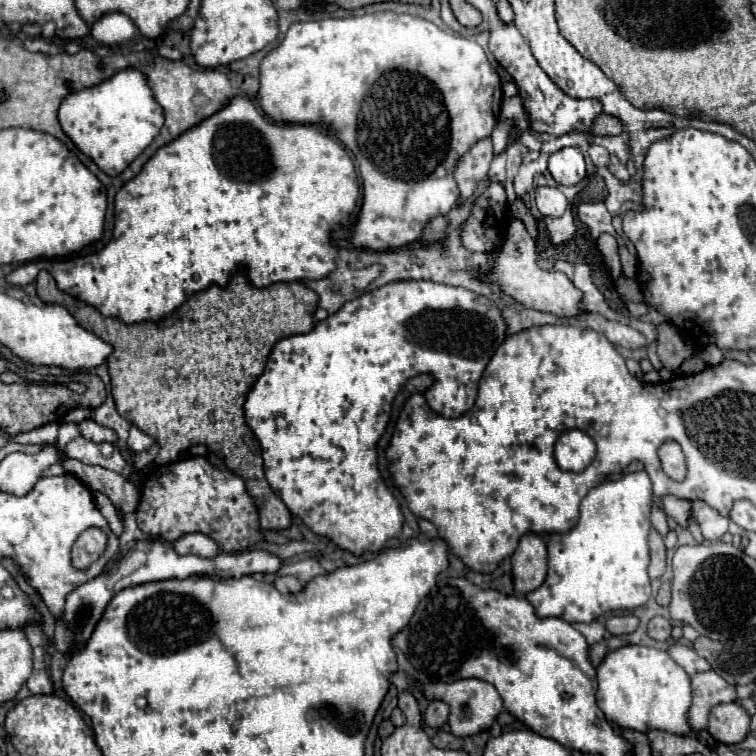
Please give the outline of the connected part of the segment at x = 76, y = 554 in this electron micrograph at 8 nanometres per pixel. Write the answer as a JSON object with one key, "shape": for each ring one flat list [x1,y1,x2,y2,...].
{"shape":[[87,528,73,544,71,560,79,570,89,568,107,548,107,536,101,528]]}

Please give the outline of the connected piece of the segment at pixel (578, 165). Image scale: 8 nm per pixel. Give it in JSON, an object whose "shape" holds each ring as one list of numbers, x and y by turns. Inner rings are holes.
{"shape":[[561,148,549,156,549,172,563,186,575,186,585,178,585,158,579,148]]}

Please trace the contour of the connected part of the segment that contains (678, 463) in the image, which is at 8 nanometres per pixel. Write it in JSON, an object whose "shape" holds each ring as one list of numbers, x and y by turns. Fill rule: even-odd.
{"shape":[[675,442,663,444,659,450,659,458,661,458,661,466,669,478,673,478,673,480,685,478,685,456]]}

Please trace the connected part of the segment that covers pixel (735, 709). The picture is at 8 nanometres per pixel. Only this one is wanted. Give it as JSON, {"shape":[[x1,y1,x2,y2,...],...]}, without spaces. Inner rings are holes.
{"shape":[[737,702,719,704,709,714,707,730,721,744,737,744,749,732,749,714]]}

